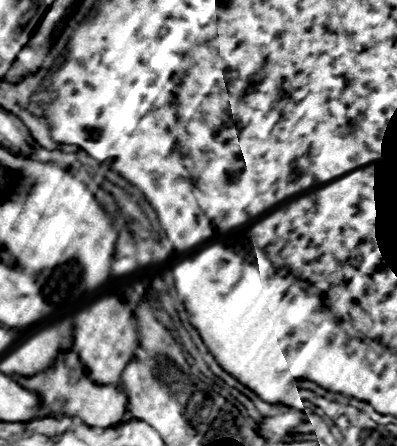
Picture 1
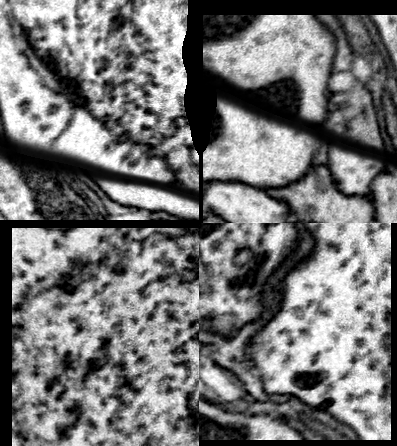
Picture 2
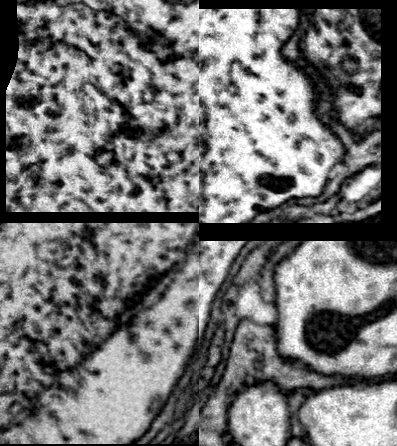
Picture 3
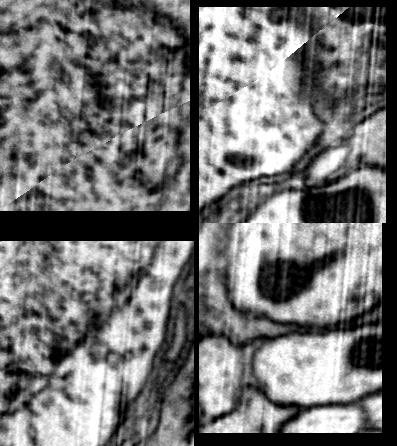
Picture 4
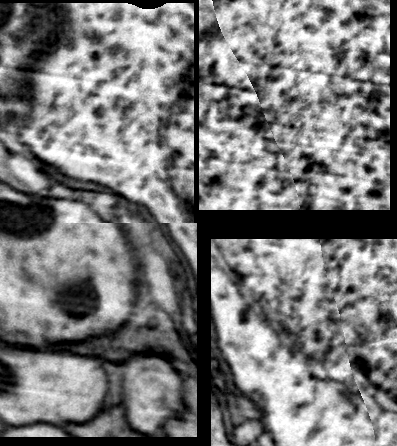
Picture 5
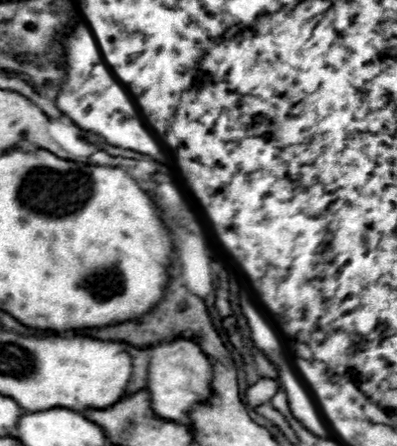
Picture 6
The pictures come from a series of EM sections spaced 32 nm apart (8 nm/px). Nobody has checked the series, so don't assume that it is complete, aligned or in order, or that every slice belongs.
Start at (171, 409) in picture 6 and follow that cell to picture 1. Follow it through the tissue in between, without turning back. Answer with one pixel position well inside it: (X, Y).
(103, 335)

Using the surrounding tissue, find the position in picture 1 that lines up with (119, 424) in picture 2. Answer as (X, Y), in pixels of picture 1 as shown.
(281, 135)

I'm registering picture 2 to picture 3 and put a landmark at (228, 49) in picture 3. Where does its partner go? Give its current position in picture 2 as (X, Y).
(365, 240)

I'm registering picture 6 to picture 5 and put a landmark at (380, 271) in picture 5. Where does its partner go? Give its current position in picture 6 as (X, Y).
(381, 278)

